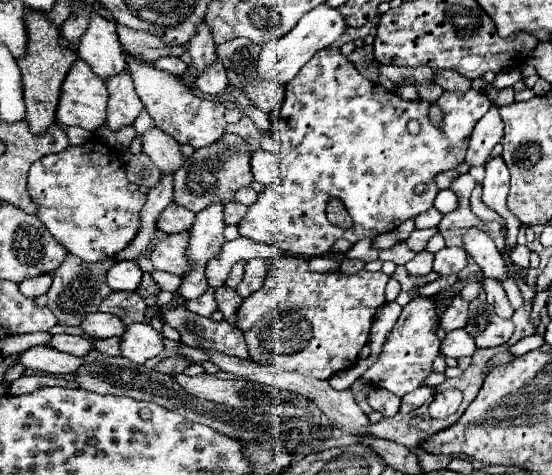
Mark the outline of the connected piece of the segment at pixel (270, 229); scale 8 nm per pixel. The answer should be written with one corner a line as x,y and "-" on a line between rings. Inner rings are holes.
331,46
317,52
285,88
287,92
281,104
283,116
279,110
279,118
273,122
275,128
273,134
281,146
279,150
281,184
267,186
259,194
255,206
251,206
245,218
239,222
239,234
255,242
273,244
279,250
297,256
327,254
331,244
335,244
335,240
339,238
347,238
353,244
359,242
361,238
375,238
383,232
395,230
401,222
429,210
439,192
435,176
447,170
455,170
459,164
465,162
473,126
491,108
491,100
487,98
483,88
481,90
469,88
469,92
445,90
437,100
439,108
445,114
445,122
441,128
437,128
429,120
431,102
403,100
401,96
383,90
379,84
361,76
357,68
337,48
-
409,120
419,122
419,134
409,134
407,130
-
419,182
427,184
427,192
421,196
413,192
413,188
-
331,198
339,198
343,202
349,216
353,216
355,222
353,228
343,230
327,220
325,206

